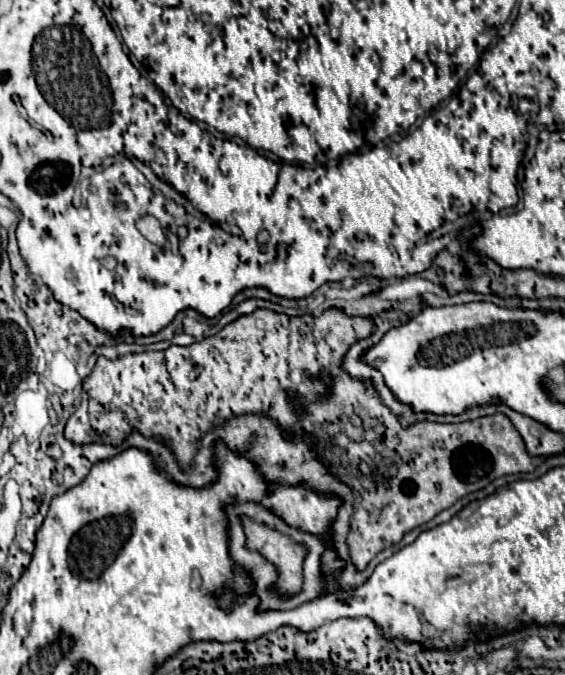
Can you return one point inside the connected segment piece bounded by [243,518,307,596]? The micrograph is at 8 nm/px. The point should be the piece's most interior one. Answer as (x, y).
(276, 547)

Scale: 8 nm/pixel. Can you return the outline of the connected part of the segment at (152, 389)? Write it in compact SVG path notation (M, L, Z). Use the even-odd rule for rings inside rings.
M335 308L325 310L319 318L313 316L293 318L271 310L255 310L253 314L241 316L237 322L227 324L215 336L185 348L171 346L165 352L127 354L119 356L115 362L101 356L95 364L93 374L83 380L81 406L67 420L65 438L75 442L117 444L131 430L139 430L145 436L159 436L171 442L181 468L187 470L199 448L201 436L215 422L227 420L233 414L261 412L261 410L265 410L269 416L277 420L295 418L295 414L289 412L285 392L287 390L301 392L303 382L309 380L307 376L317 374L323 368L331 372L335 382L347 382L349 378L341 370L341 358L353 342L367 338L373 330L375 330L373 320L359 316L345 316L341 310Z

